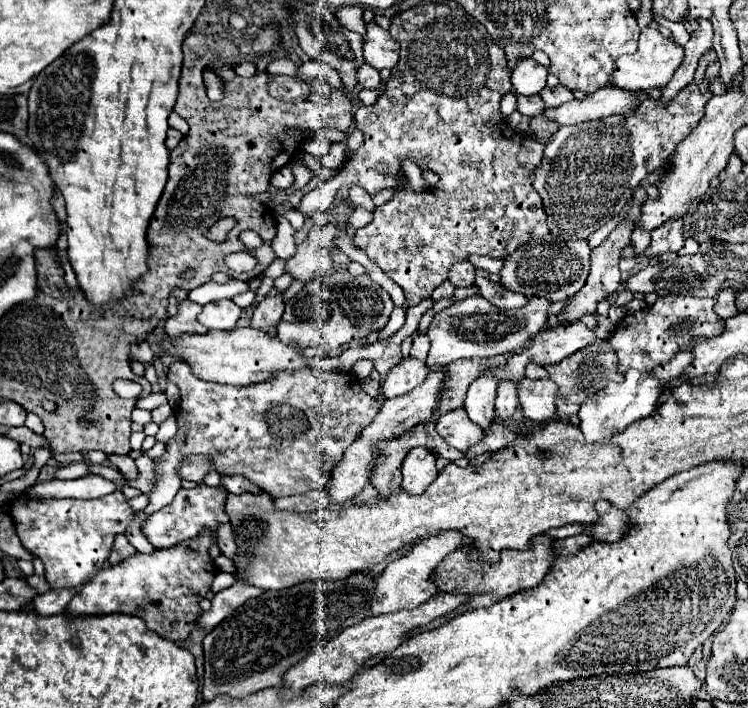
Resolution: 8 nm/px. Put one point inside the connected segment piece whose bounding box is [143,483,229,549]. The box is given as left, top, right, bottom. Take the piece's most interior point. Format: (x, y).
(192, 510)

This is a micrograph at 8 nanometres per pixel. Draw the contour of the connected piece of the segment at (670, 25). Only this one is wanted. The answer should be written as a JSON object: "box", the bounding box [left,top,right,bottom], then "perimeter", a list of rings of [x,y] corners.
{"box":[653,12,690,47],"perimeter":[[[655,12],[653,14],[653,19],[655,19],[661,26],[668,28],[672,33],[674,41],[682,47],[684,47],[690,39],[690,33],[683,24],[669,21]]]}

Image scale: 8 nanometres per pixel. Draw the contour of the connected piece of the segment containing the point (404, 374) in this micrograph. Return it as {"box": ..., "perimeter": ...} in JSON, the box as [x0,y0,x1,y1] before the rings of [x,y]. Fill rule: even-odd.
{"box":[383,357,429,399],"perimeter":[[[403,357],[383,379],[383,395],[391,399],[391,397],[401,397],[409,393],[413,391],[413,387],[419,387],[425,381],[427,373],[429,371],[425,367],[425,361]]]}

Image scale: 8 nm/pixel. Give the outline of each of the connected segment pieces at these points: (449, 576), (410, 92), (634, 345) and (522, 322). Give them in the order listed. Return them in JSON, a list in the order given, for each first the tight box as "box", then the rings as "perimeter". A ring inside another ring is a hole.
[{"box":[423,547,553,629],"perimeter":[[[467,547],[463,549],[457,549],[453,553],[449,553],[439,565],[437,565],[437,571],[433,573],[433,581],[437,583],[439,591],[441,593],[455,593],[455,595],[471,595],[469,601],[455,609],[453,613],[445,615],[445,617],[439,617],[435,619],[433,623],[429,623],[427,627],[423,629],[433,629],[433,627],[439,627],[443,625],[445,621],[449,621],[451,617],[459,615],[467,609],[477,609],[477,607],[489,607],[509,595],[515,595],[519,591],[525,591],[529,587],[535,587],[537,583],[541,583],[541,579],[549,573],[549,567],[553,563],[553,553],[551,549],[535,549],[535,553],[531,553],[533,549],[527,549],[527,557],[521,557],[523,553],[521,551],[515,551],[515,549],[505,549],[501,551],[501,561],[491,565],[491,563],[479,563],[479,561],[471,561],[467,559]]]},{"box":[297,3,549,307],"perimeter":[[[445,3],[415,5],[393,17],[389,33],[401,45],[401,55],[411,55],[411,65],[423,65],[423,87],[413,73],[407,73],[411,72],[407,64],[399,63],[392,69],[385,91],[377,99],[377,103],[371,107],[359,107],[359,111],[355,113],[355,125],[365,137],[363,147],[347,159],[339,175],[307,193],[301,199],[297,211],[303,215],[329,211],[339,187],[359,185],[369,195],[395,187],[397,171],[401,169],[401,161],[405,157],[413,159],[421,169],[435,171],[439,175],[435,191],[395,191],[391,201],[375,209],[375,219],[367,227],[359,229],[353,235],[355,239],[351,237],[353,245],[365,251],[367,257],[405,291],[407,305],[413,307],[419,301],[431,297],[433,289],[447,279],[447,273],[449,281],[455,287],[471,287],[475,283],[475,267],[469,261],[461,261],[467,255],[477,253],[503,259],[505,255],[513,253],[517,245],[525,243],[525,239],[545,237],[549,233],[545,221],[547,213],[531,179],[533,171],[541,165],[543,145],[547,141],[515,133],[497,111],[501,97],[511,91],[507,57],[505,51],[493,39],[489,39],[485,27],[465,9],[451,9]],[[396,68],[405,69],[396,73]]]},{"box":[609,295,725,373],"perimeter":[[[667,295],[659,297],[651,307],[625,315],[609,339],[613,351],[619,357],[617,371],[623,373],[629,367],[639,371],[655,369],[657,365],[665,365],[677,351],[691,351],[697,339],[707,339],[721,333],[725,321],[717,319],[717,315],[713,313],[713,303],[715,301],[709,297],[697,299],[683,295]]]},{"box":[425,297,547,365],"perimeter":[[[467,297],[463,301],[451,303],[447,309],[439,311],[425,335],[431,341],[431,351],[427,357],[427,365],[447,365],[457,359],[473,359],[473,357],[493,357],[507,353],[511,349],[519,349],[527,339],[539,333],[539,329],[547,321],[547,299],[531,299],[527,307],[501,311],[493,309],[493,305],[483,297]]]}]

